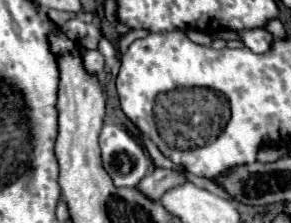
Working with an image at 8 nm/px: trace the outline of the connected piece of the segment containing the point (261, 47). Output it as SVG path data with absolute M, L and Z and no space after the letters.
M251 29L239 33L243 37L243 43L253 51L253 53L267 53L273 45L273 35L267 29Z

